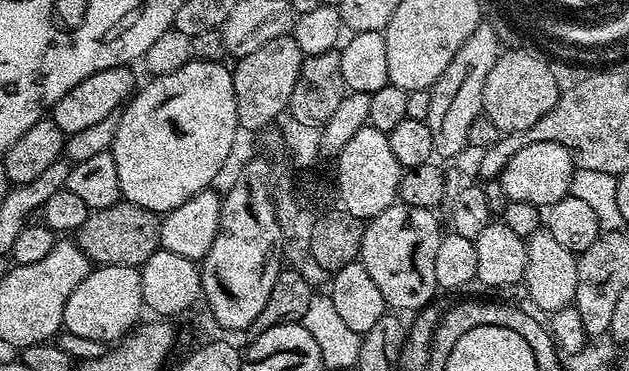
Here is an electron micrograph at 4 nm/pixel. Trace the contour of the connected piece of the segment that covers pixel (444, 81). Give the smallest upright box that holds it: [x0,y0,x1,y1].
[425,28,502,157]

